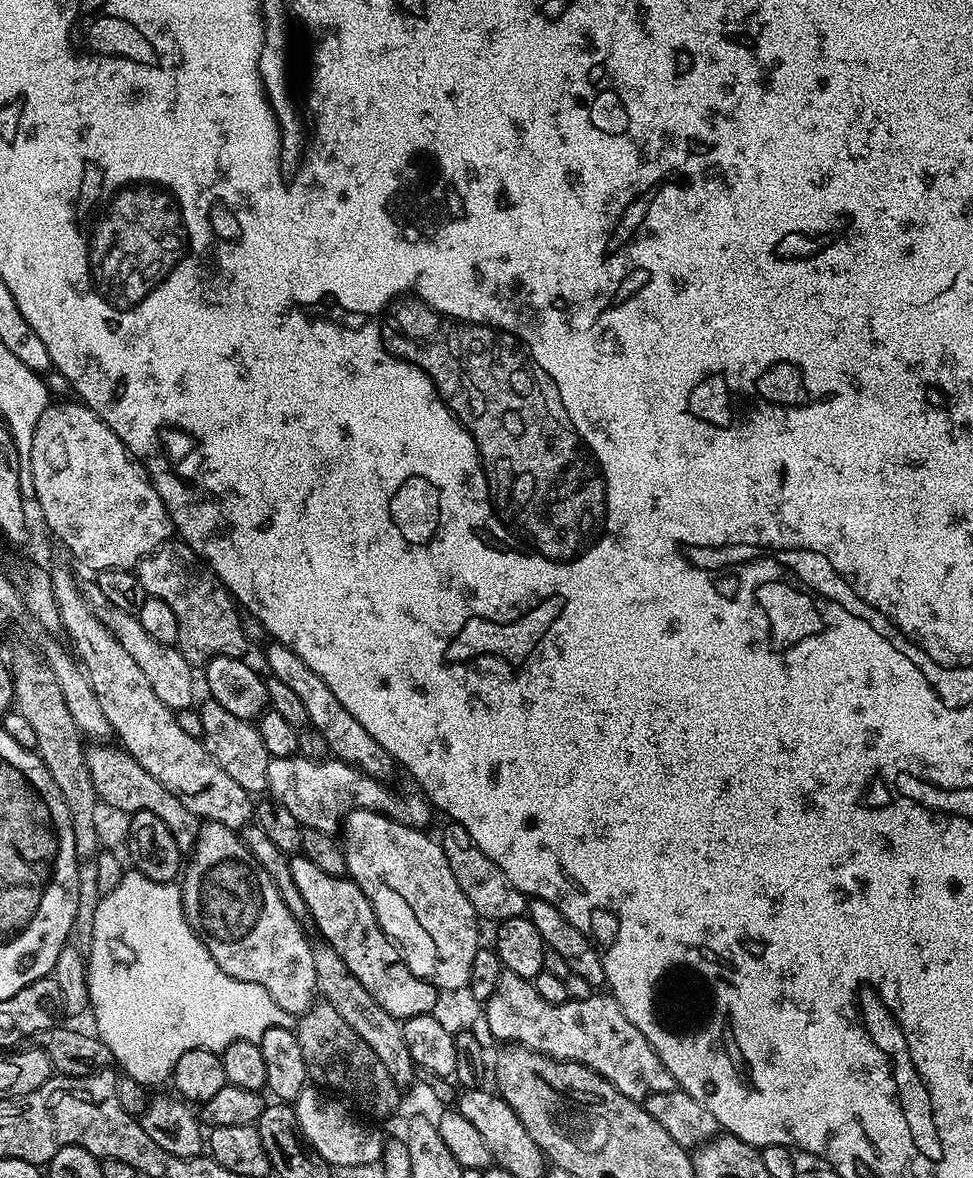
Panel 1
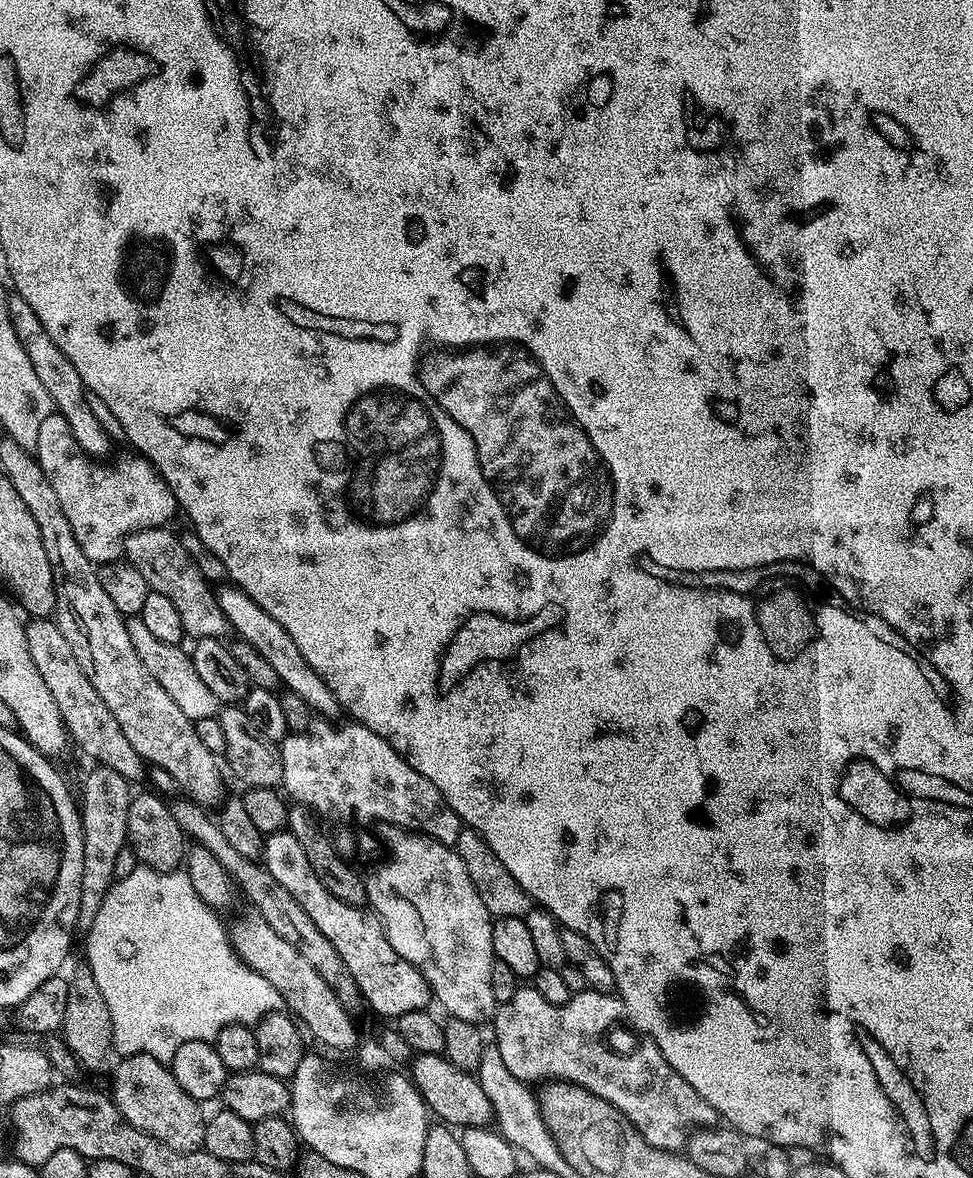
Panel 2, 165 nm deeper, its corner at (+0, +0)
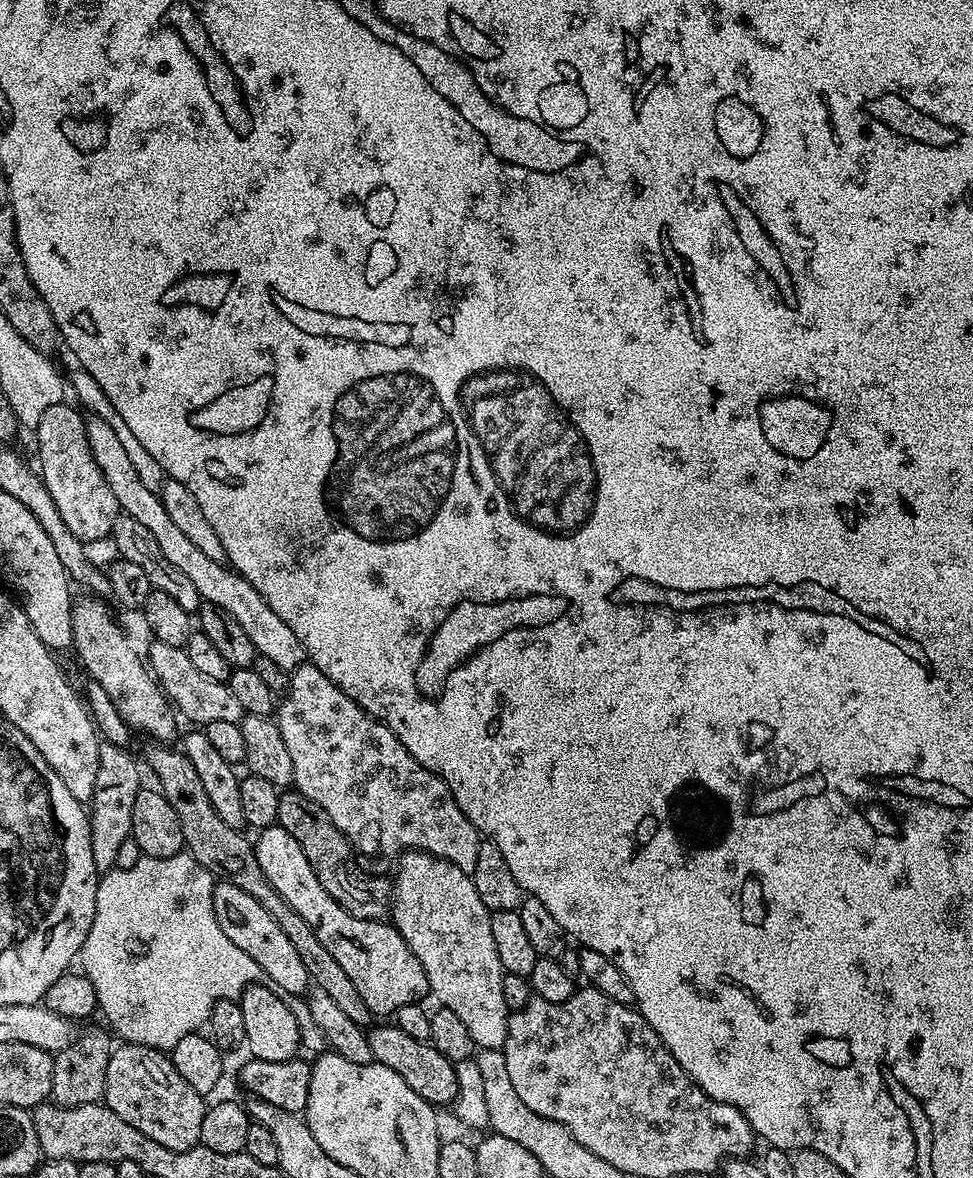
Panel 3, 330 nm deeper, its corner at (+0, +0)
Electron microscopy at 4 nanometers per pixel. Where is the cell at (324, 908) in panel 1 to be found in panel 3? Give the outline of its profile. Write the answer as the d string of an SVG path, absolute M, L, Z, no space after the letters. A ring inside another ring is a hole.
M274 823L259 829L254 836L254 847L258 866L262 866L262 874L266 874L270 886L310 925L318 941L346 970L373 1017L391 1017L402 1006L417 1003L427 995L430 989L426 970L400 937L400 931L388 922L351 916L318 882L310 862L306 862L306 854L302 854L302 846L290 838L285 828Z

